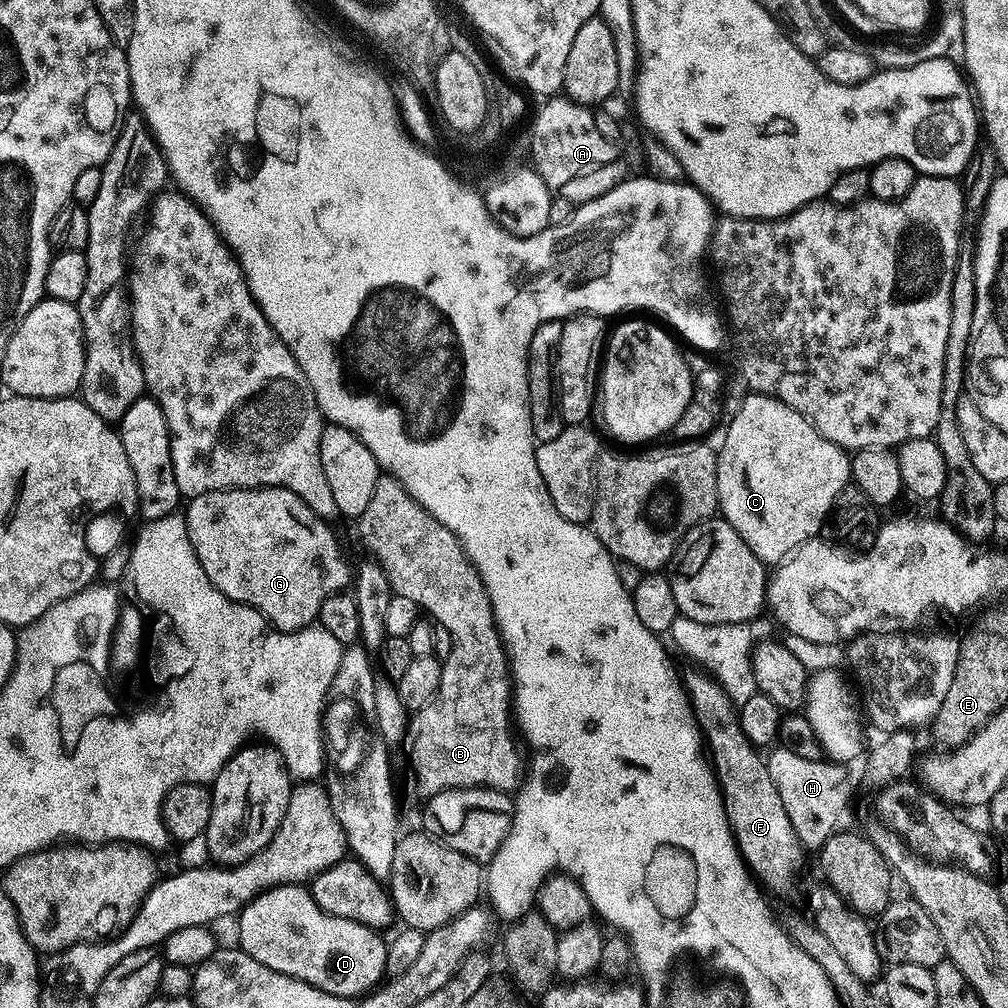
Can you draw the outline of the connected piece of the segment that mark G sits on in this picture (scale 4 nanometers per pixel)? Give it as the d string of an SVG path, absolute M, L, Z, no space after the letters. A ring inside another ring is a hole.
M224 488L220 492L207 492L201 496L191 497L187 504L188 512L185 511L183 517L188 527L190 546L194 546L194 554L198 558L202 570L206 570L206 578L210 578L212 585L222 594L226 594L226 598L230 598L235 604L245 604L261 612L268 619L268 623L279 632L297 632L299 628L309 627L319 617L322 604L331 596L343 593L347 589L344 588L347 584L349 587L350 564L348 568L348 560L344 557L344 548L340 545L335 530L328 525L331 523L325 517L310 510L310 506L306 506L306 502L302 502L302 498L298 498L298 494L285 488Z

